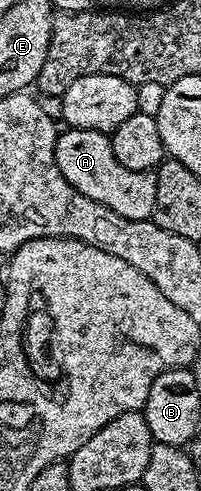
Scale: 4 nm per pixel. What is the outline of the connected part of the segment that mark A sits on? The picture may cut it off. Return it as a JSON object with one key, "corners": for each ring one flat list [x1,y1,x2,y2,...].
{"corners":[[67,128,59,132,56,143,56,167,60,167,60,175,80,191,80,195,88,195,96,203,116,211,116,215,124,215,124,219,148,221,154,216,156,207,156,176,153,172,128,171,112,155,112,143,109,136,91,129]]}

